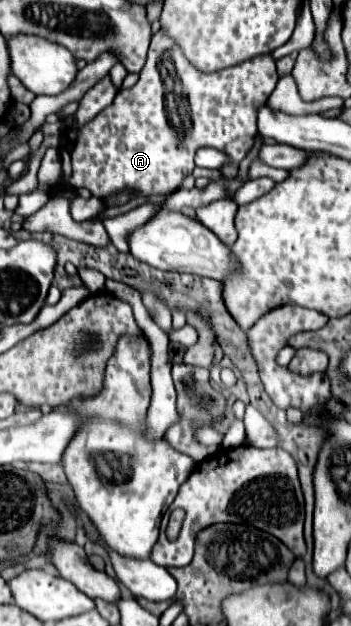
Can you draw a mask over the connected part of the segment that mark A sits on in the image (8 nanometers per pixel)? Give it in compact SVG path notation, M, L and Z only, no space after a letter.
M161 31L153 35L147 63L139 73L139 81L131 89L121 89L115 101L105 107L93 121L79 129L63 129L61 133L61 179L57 187L89 189L93 197L105 199L115 193L135 191L137 197L169 195L181 187L183 179L193 171L193 157L199 147L215 147L229 157L229 163L219 171L223 175L237 175L239 163L247 157L257 135L257 105L265 103L277 85L275 59L271 55L253 57L235 67L221 69L217 73L197 71L181 53L181 49L165 37Z

